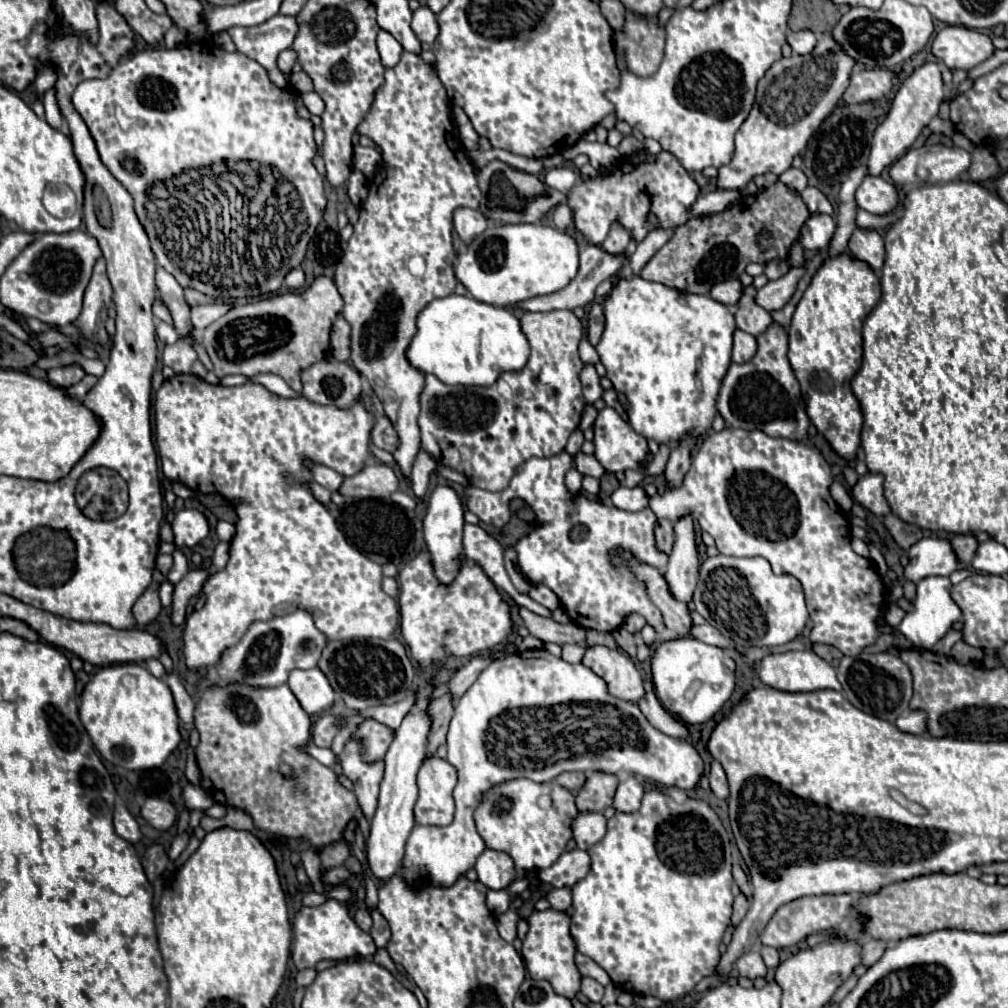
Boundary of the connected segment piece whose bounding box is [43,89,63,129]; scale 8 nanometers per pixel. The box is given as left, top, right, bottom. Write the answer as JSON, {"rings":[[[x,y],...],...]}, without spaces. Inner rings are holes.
{"rings":[[[51,89],[51,97],[43,97],[43,105],[45,105],[45,121],[53,129],[59,129],[61,123],[63,123],[63,117],[61,117],[61,111],[57,107],[57,99],[55,99],[53,89]]]}

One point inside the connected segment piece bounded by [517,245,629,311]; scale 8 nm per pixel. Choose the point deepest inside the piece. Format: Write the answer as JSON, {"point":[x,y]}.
{"point":[595,265]}

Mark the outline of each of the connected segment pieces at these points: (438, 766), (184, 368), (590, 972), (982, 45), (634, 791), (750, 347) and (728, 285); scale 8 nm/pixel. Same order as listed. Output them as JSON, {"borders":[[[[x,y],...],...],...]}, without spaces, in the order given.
{"borders":[[[[429,755],[417,773],[419,799],[415,803],[415,821],[449,825],[455,813],[453,803],[455,783],[457,769],[449,761],[437,755]]],[[[175,343],[175,345],[167,345],[167,349],[163,351],[163,363],[167,367],[171,367],[175,373],[191,373],[191,365],[197,361],[197,353],[191,345],[183,343]]],[[[577,953],[575,955],[575,963],[577,963],[577,969],[581,971],[583,977],[591,977],[595,981],[599,981],[601,985],[607,985],[611,981],[611,977],[607,975],[607,971],[603,971],[591,957],[583,955],[583,953]]],[[[961,25],[945,27],[933,41],[933,55],[941,59],[949,69],[971,69],[995,53],[989,35]]],[[[627,775],[621,779],[617,787],[613,807],[615,811],[621,811],[621,813],[635,813],[639,809],[641,797],[643,797],[641,779],[637,775]]],[[[735,329],[735,333],[733,333],[733,361],[735,363],[749,361],[755,355],[755,349],[757,349],[755,337],[749,333],[743,333],[741,329]]],[[[731,279],[731,281],[715,283],[715,285],[711,287],[709,295],[711,295],[715,301],[719,301],[719,303],[723,303],[723,305],[733,307],[733,305],[739,301],[741,291],[743,291],[743,285],[739,283],[739,279]]]]}

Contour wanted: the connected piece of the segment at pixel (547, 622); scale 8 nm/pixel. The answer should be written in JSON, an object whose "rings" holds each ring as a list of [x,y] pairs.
{"rings":[[[519,607],[519,615],[521,615],[525,627],[529,629],[529,635],[541,639],[543,643],[559,643],[559,645],[563,645],[563,643],[583,645],[585,643],[585,629],[575,625],[575,623],[561,625],[553,619],[539,617],[525,607]]]}

